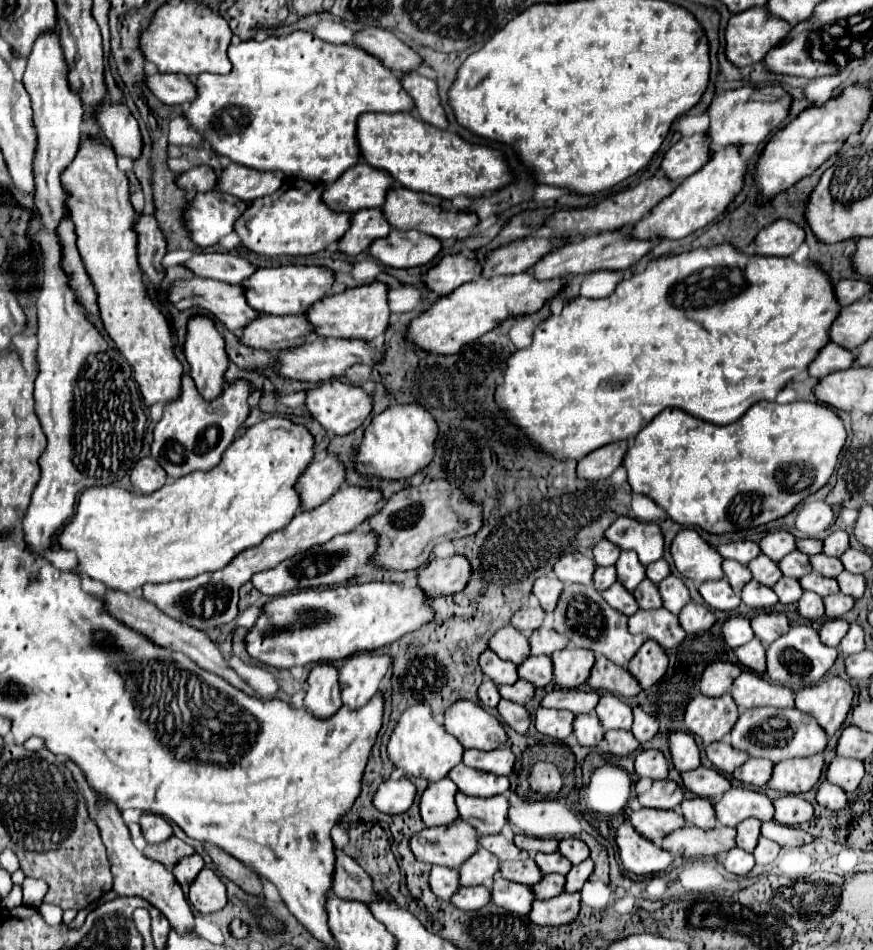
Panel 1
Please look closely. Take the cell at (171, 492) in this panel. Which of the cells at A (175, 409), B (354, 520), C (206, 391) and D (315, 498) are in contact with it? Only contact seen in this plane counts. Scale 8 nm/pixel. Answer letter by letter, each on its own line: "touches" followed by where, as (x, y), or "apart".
A: touches (204, 471)
B: touches (228, 562)
C: apart
D: touches (295, 483)

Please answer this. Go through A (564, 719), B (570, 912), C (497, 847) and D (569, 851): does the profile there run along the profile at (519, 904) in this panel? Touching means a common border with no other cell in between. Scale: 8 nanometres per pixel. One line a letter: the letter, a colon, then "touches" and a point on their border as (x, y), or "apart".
A: apart
B: touches (531, 907)
C: apart
D: apart

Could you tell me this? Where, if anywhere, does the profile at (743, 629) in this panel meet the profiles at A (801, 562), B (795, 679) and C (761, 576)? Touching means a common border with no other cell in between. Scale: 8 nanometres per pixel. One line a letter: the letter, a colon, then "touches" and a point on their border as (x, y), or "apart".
A: apart
B: apart
C: apart

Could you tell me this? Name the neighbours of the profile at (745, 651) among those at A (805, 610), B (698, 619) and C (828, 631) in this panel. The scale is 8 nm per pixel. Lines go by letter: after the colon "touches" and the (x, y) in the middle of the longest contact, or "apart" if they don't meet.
A: apart
B: apart
C: apart

